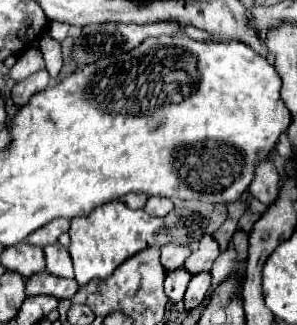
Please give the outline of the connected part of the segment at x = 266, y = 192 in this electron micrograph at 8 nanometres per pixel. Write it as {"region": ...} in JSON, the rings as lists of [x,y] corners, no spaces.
{"region":[[[264,160],[258,164],[256,178],[250,184],[250,192],[254,198],[258,198],[266,206],[276,202],[276,198],[280,194],[280,174],[272,162]]]}

